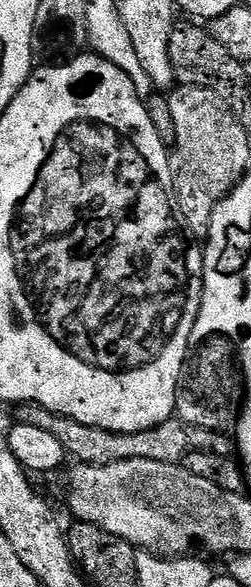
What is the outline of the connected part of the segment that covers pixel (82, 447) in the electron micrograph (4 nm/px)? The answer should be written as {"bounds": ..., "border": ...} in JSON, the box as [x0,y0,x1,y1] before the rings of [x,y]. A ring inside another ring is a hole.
{"bounds":[17,406,234,464],"border":[[[22,406],[17,412],[17,423],[40,427],[52,434],[60,442],[67,457],[75,456],[78,464],[111,464],[124,462],[128,458],[148,458],[152,462],[177,464],[190,452],[210,451],[217,455],[230,456],[234,450],[234,442],[229,435],[196,428],[177,418],[139,432],[109,432],[96,426],[84,426],[72,418],[57,416],[55,412],[37,406]]]}

